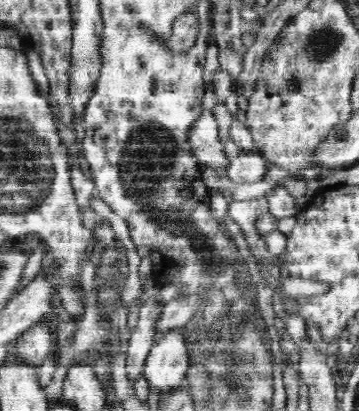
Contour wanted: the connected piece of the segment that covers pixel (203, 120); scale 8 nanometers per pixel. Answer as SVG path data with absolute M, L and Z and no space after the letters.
M206 108L191 130L190 142L193 153L204 166L208 165L220 172L228 172L231 159L226 154L225 143L221 141L219 130L214 109Z

